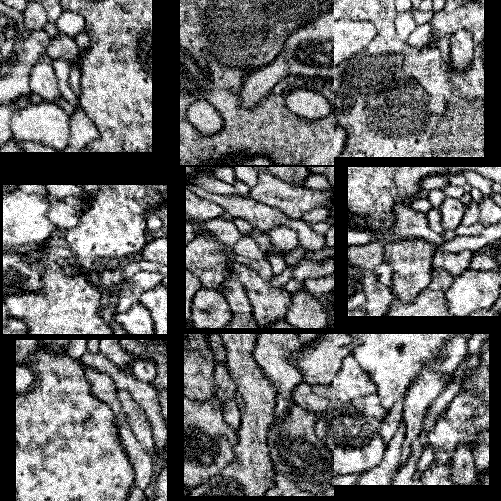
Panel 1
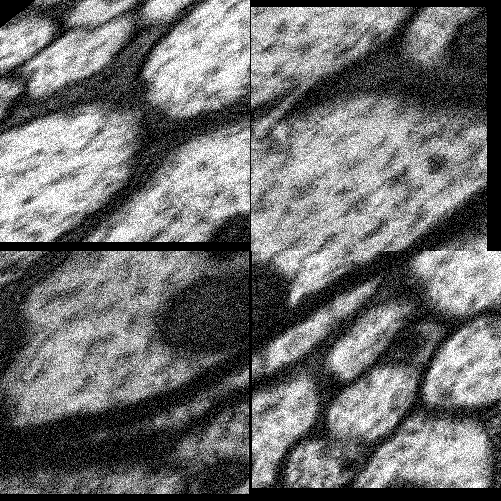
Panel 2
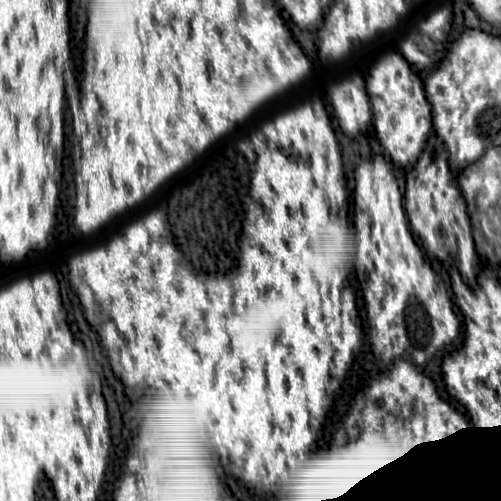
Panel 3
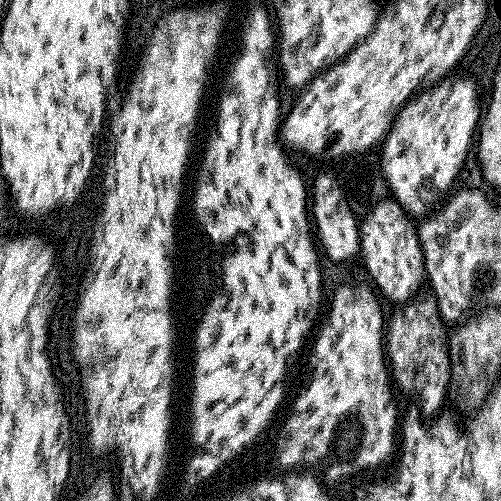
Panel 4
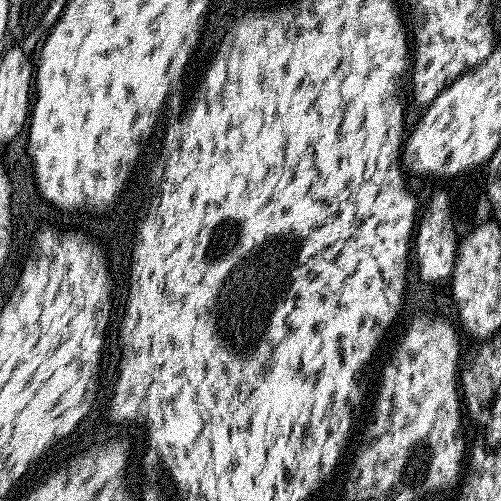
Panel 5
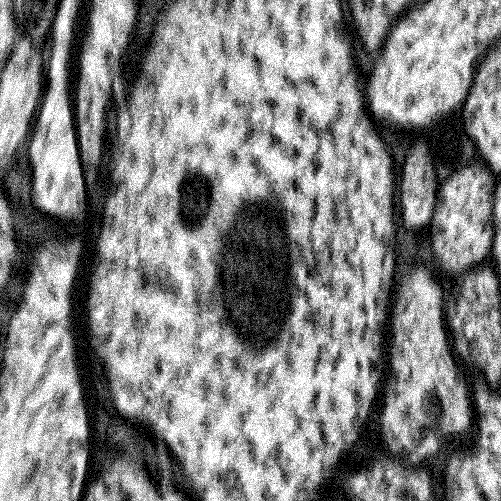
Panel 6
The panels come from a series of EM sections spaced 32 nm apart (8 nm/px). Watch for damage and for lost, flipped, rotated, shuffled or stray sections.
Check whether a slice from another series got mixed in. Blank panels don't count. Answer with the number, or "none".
1

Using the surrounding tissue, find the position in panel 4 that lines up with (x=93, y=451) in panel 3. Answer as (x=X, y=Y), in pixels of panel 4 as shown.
(x=42, y=487)

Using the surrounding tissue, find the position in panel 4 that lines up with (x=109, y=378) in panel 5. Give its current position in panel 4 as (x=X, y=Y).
(x=77, y=409)

